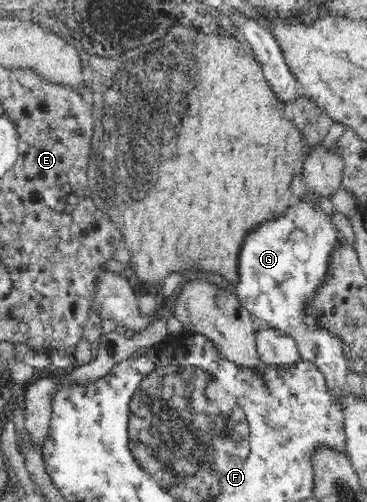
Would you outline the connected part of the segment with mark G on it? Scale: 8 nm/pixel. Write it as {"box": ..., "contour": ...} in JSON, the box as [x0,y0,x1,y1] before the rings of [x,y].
{"box":[236,203,349,416],"contour":[[[300,203],[297,208],[290,206],[285,217],[271,219],[250,232],[241,251],[241,280],[236,296],[256,321],[281,329],[297,341],[301,358],[322,373],[323,391],[344,416],[349,395],[346,392],[347,361],[342,356],[340,342],[316,330],[312,320],[302,314],[304,301],[324,277],[330,247],[342,238],[326,218],[321,211]]]}

